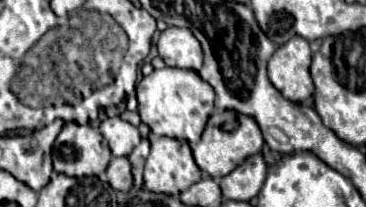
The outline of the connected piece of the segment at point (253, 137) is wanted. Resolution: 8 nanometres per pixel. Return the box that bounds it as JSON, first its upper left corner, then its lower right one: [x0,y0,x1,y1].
[194,110,264,180]

